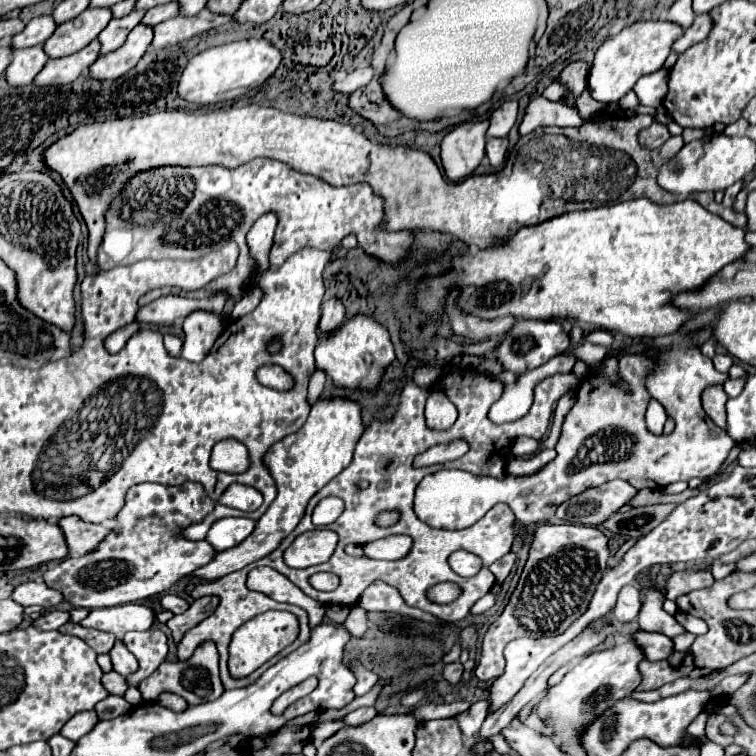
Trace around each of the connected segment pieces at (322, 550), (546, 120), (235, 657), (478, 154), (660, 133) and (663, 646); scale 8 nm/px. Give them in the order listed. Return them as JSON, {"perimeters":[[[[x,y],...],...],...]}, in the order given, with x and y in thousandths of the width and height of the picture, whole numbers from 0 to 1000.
{"perimeters":[[[[413,701],[396,708],[377,728],[377,746],[385,751],[406,751],[433,743],[446,722],[446,706],[438,701]]],[[[718,127],[700,135],[694,146],[694,156],[687,167],[687,177],[697,180],[713,167],[771,167],[771,156],[766,153],[761,140],[753,140],[747,135],[729,135]]],[[[361,810],[343,812],[324,823],[303,852],[303,892],[321,897],[361,870]]],[[[615,161],[583,188],[583,214],[594,238],[607,241],[628,228],[642,206],[642,175],[647,161]]],[[[869,159],[858,169],[853,169],[853,172],[845,175],[845,190],[851,196],[872,196],[882,183],[885,183],[882,167],[874,164],[874,161],[869,161]]],[[[843,833],[837,839],[837,849],[851,860],[856,873],[880,873],[890,862],[890,849],[872,836]]]]}

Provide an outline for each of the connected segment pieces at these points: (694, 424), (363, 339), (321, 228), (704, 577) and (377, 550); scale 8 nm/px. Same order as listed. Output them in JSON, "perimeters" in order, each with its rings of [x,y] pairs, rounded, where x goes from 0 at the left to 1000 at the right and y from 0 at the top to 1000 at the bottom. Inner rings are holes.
{"perimeters":[[[[933,437],[925,447],[901,442],[866,447],[866,458],[888,458],[885,466],[866,468],[872,476],[869,489],[866,476],[858,471],[840,468],[819,474],[819,492],[824,503],[829,503],[829,513],[835,513],[835,519],[827,521],[821,513],[808,513],[808,508],[798,508],[798,503],[787,503],[787,497],[776,495],[763,513],[758,540],[747,550],[742,579],[734,590],[737,606],[731,611],[702,630],[676,630],[668,622],[665,632],[628,630],[612,622],[578,622],[554,638],[546,664],[549,680],[573,698],[612,701],[639,685],[642,677],[657,664],[668,664],[679,675],[689,698],[689,709],[684,720],[679,720],[679,730],[684,730],[697,698],[731,685],[734,672],[745,661],[753,661],[774,646],[792,643],[811,632],[829,635],[843,648],[877,646],[888,638],[909,638],[917,630],[935,632],[946,627],[972,585],[959,574],[956,566],[935,563],[935,548],[927,540],[930,516],[964,503],[964,495],[948,492],[940,476],[914,458],[917,450],[935,450],[938,444],[940,437]],[[864,489],[866,497],[861,497]],[[861,524],[872,529],[882,550],[890,553],[893,566],[888,577],[864,577],[856,571],[853,542],[861,532]]],[[[485,418],[464,421],[451,439],[443,439],[417,460],[417,489],[427,489],[446,513],[496,519],[512,484],[522,476],[515,439]]],[[[337,209],[311,225],[300,225],[295,220],[213,220],[187,228],[165,243],[165,251],[152,265],[147,265],[142,280],[147,278],[149,286],[157,288],[139,286],[142,299],[176,302],[179,333],[173,333],[173,339],[160,347],[149,347],[139,333],[131,333],[128,349],[134,357],[173,349],[173,344],[181,344],[181,339],[200,339],[200,344],[261,344],[279,333],[279,328],[284,328],[290,320],[308,317],[316,323],[319,333],[311,357],[284,370],[279,378],[247,389],[261,394],[276,394],[290,386],[298,386],[300,394],[319,394],[324,384],[335,378],[340,347],[335,347],[335,339],[329,336],[324,310],[329,307],[335,294],[353,280],[364,280],[369,286],[369,299],[356,333],[356,349],[364,354],[369,354],[382,339],[388,339],[398,328],[440,333],[454,312],[464,307],[472,310],[475,325],[485,336],[499,339],[515,349],[530,347],[546,320],[538,304],[499,304],[507,291],[507,265],[491,254],[488,243],[443,249],[417,233],[390,228],[374,214],[348,209]],[[179,283],[194,286],[194,294],[179,294]],[[197,283],[210,283],[205,296],[200,294]]],[[[906,754],[906,757],[893,757],[890,759],[890,767],[882,770],[882,780],[880,780],[880,788],[885,794],[896,794],[898,788],[914,783],[914,780],[922,780],[922,778],[935,778],[940,775],[946,767],[940,762],[940,754],[933,754],[933,757],[914,757],[914,754]]],[[[517,706],[512,712],[496,714],[480,724],[481,731],[499,741],[522,742],[536,737],[546,722],[544,709]]]]}

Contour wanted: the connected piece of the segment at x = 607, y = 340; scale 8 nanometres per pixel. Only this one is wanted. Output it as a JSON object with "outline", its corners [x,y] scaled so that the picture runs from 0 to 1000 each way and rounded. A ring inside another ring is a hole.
{"outline":[[[784,437],[776,442],[776,450],[784,452],[784,455],[795,455],[800,460],[808,460],[811,455],[811,442],[803,439],[803,437]]]}

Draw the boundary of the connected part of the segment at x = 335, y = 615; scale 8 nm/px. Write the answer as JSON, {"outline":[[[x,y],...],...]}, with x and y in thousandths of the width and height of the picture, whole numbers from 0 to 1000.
{"outline":[[[433,802],[433,810],[430,812],[440,823],[454,823],[459,817],[459,812],[462,812],[462,804],[456,804],[456,802]]]}

